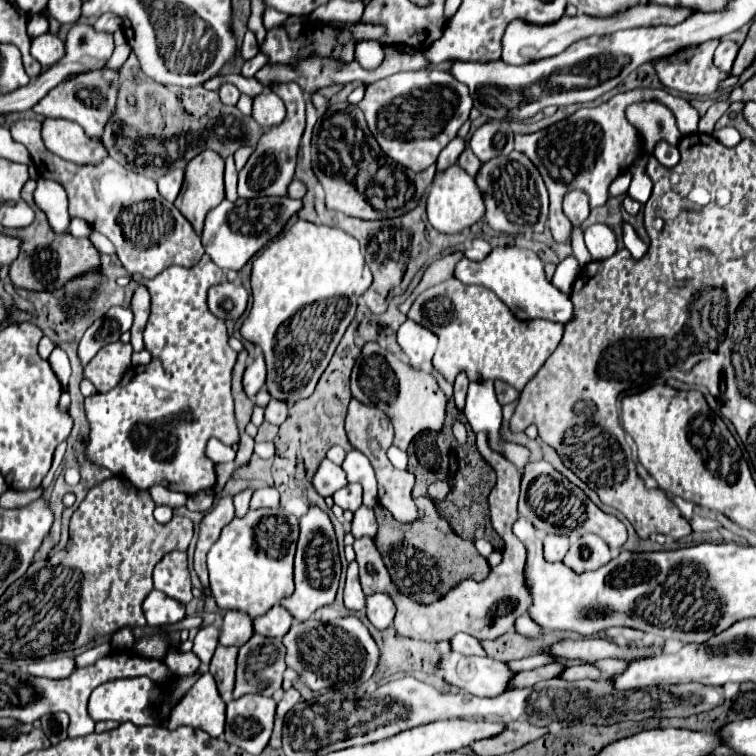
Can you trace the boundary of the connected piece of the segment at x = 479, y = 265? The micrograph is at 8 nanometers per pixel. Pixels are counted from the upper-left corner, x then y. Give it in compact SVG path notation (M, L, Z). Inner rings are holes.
M518 246L494 248L482 262L472 262L464 258L456 266L456 278L464 284L486 286L492 290L518 320L550 320L566 324L572 318L572 302L568 294L558 292L544 276L544 264L532 250Z

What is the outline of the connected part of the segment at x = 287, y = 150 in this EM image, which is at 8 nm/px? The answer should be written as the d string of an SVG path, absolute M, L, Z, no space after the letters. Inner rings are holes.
M272 82L270 90L278 94L286 104L286 120L278 126L272 126L266 130L266 134L260 138L256 150L252 152L250 160L246 162L246 168L240 172L238 180L238 196L240 198L256 198L256 196L284 196L288 194L288 186L294 180L300 140L306 128L306 100L304 92L296 82Z

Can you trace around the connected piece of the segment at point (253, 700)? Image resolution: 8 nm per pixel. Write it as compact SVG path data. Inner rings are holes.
M242 696L232 700L228 702L224 738L228 744L234 744L250 754L260 754L270 740L274 716L274 698Z

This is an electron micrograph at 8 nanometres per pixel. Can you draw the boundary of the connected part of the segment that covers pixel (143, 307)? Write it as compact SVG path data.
M138 286L138 290L134 292L132 310L134 310L134 324L132 324L132 330L130 330L130 332L132 332L130 344L132 344L134 352L142 352L142 350L144 350L142 332L144 332L144 324L148 324L148 312L150 312L148 290L146 290L144 286Z

